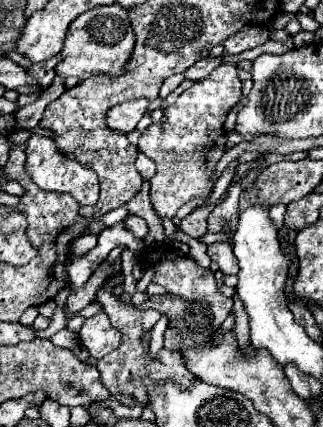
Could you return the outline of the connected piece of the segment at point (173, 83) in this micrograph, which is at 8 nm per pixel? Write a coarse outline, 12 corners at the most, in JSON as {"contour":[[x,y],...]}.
{"contour":[[174,74],[162,84],[160,98],[180,86],[184,74]]}

